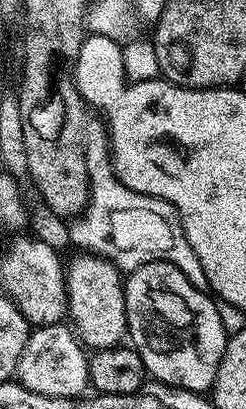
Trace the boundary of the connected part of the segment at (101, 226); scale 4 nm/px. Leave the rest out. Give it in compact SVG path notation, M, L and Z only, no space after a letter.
M98 122L93 128L93 133L87 139L87 159L89 162L89 201L85 209L72 221L73 240L78 244L78 249L97 253L112 261L122 273L128 274L147 262L167 262L174 264L196 288L202 290L209 288L207 274L203 274L203 266L199 266L199 258L195 250L191 250L191 242L187 242L187 234L181 225L181 216L166 200L160 200L157 196L144 196L135 190L127 190L117 177L113 175L113 166L109 153L109 138L104 123Z

